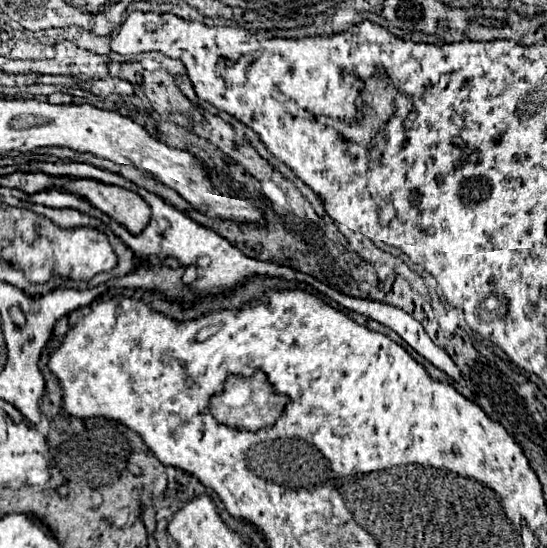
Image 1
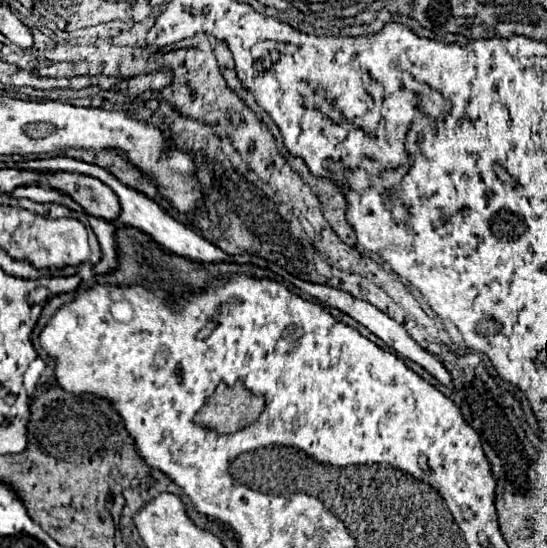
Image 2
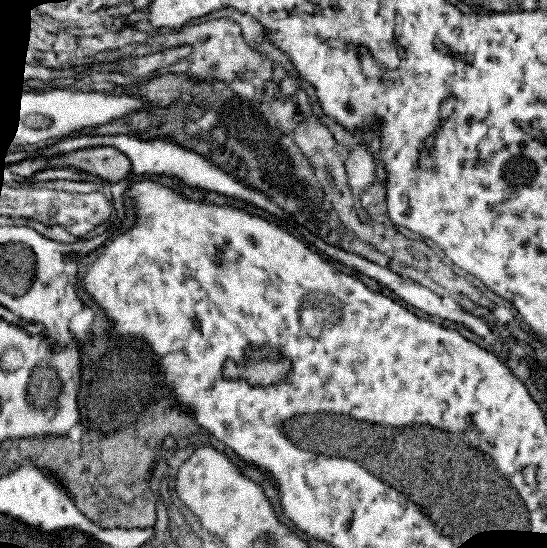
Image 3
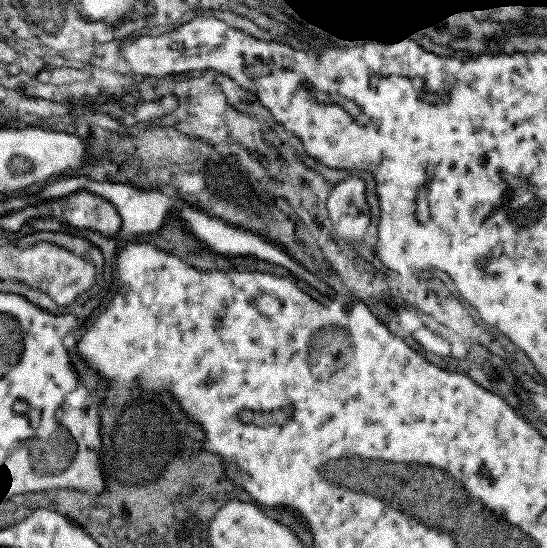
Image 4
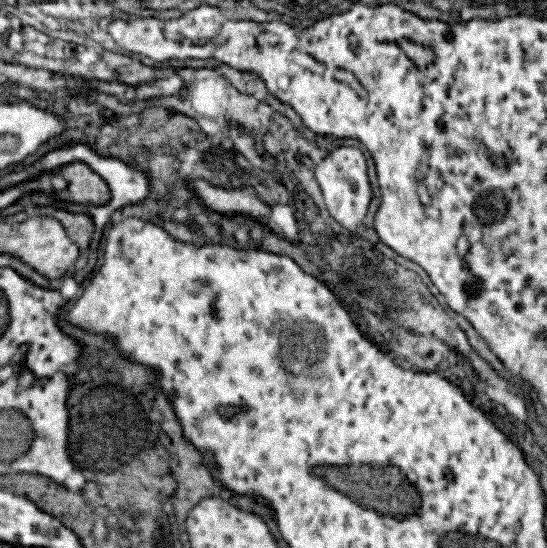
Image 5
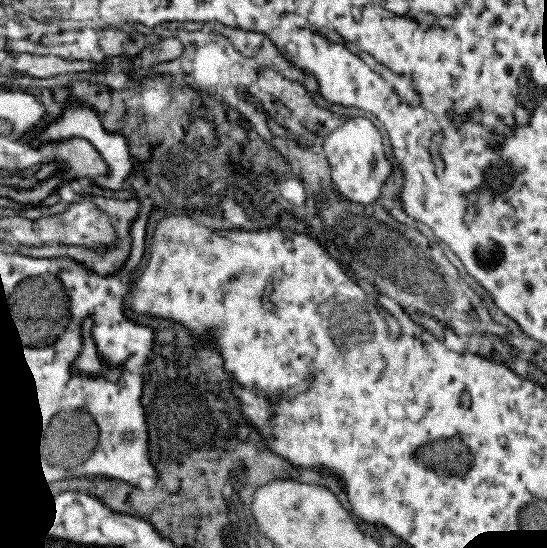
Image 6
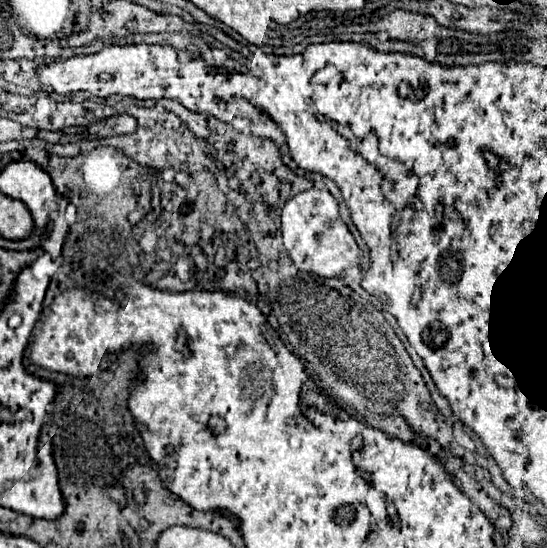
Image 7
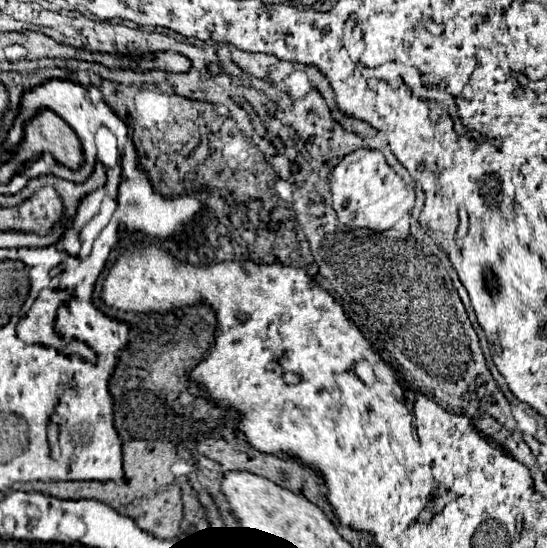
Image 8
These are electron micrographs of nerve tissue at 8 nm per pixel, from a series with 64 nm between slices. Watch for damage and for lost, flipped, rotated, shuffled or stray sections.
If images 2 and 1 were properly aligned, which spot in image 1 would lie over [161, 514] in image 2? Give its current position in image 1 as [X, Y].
[201, 516]

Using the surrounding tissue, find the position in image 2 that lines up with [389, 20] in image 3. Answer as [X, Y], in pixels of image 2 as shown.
[357, 56]

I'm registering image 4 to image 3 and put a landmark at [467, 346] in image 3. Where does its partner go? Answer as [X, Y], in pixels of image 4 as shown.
[476, 390]

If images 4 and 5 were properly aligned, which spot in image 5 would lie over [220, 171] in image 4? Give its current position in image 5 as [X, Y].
[215, 150]

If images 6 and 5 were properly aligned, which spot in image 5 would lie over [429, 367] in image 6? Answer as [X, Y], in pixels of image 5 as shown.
[375, 395]

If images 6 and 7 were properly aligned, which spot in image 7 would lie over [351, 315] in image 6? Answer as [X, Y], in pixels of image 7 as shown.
[257, 366]

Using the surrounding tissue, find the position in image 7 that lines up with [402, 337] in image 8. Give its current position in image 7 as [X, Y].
[347, 388]

